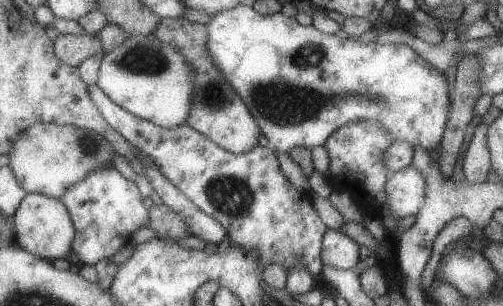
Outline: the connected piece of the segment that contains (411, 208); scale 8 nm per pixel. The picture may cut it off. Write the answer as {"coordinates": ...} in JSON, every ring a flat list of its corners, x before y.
{"coordinates":[[412,166,392,171,387,176,385,200,392,217,403,219,416,215,423,206,425,183]]}

